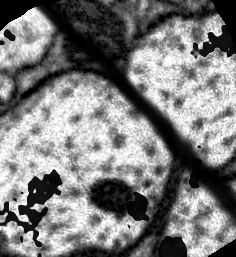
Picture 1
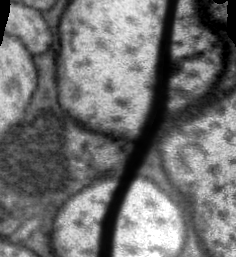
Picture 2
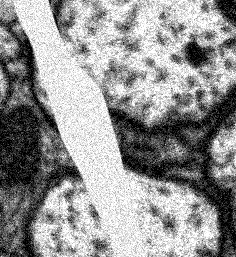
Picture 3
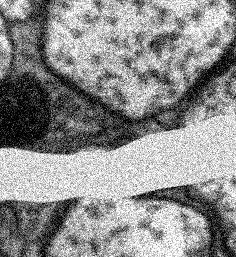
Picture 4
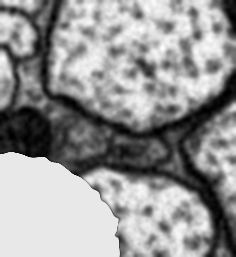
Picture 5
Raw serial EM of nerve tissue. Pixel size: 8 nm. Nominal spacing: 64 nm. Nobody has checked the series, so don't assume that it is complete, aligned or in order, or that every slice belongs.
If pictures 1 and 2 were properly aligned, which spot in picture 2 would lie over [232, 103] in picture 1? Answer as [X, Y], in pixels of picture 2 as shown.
[121, 256]

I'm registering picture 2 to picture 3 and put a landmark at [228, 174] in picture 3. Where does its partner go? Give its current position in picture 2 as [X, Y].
[188, 174]

